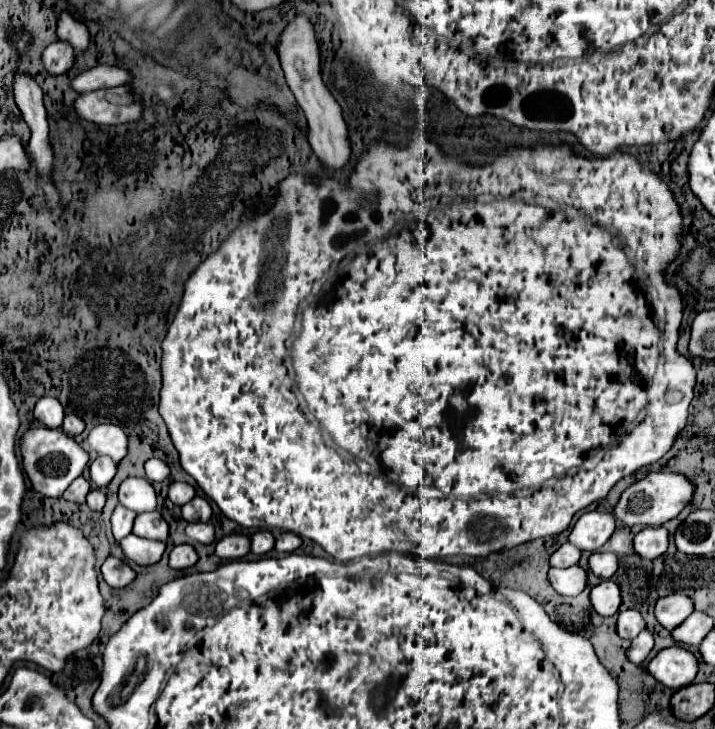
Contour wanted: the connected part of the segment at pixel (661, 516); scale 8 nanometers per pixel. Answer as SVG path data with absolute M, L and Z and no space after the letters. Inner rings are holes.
M664 471L648 473L644 479L630 485L622 493L622 497L614 509L614 515L616 515L616 519L620 519L626 525L658 527L658 525L664 525L666 521L678 517L678 513L692 501L694 491L696 491L696 485L680 473L664 473Z

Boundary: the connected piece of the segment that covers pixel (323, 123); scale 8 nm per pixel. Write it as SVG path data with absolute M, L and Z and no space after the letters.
M296 17L286 29L280 39L278 47L280 63L286 75L286 83L290 91L294 93L300 109L304 111L310 127L310 145L318 159L328 165L330 169L338 169L348 163L350 159L350 145L346 139L346 123L342 119L340 105L334 101L330 91L320 79L320 55L318 55L318 45L316 45L316 33L312 23L306 17Z

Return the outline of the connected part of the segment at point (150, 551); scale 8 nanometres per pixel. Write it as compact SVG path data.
M136 535L124 537L124 541L120 541L120 545L122 545L126 557L138 565L158 563L166 551L166 543L152 541L152 539L140 539Z

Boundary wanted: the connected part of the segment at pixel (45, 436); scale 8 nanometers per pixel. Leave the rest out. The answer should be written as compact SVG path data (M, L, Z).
M44 425L32 427L22 435L20 453L24 473L28 475L32 489L46 497L60 497L68 489L68 485L82 475L88 463L88 453L70 435L60 429L48 429Z

